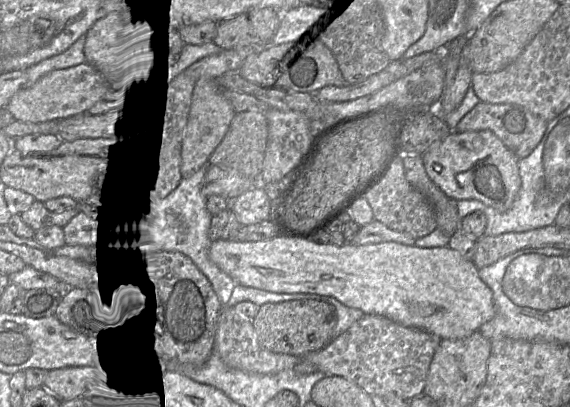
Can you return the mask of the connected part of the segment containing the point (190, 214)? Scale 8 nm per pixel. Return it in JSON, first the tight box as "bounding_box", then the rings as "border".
{"bounding_box":[152,163,237,308],"border":[[[207,163],[204,166],[202,166],[196,173],[189,177],[189,180],[186,183],[185,188],[180,194],[169,200],[159,202],[163,206],[166,219],[162,229],[161,238],[152,250],[155,253],[155,255],[160,253],[178,252],[188,256],[197,266],[197,268],[208,278],[213,289],[218,295],[223,305],[223,308],[234,307],[228,306],[228,299],[237,283],[230,276],[228,276],[226,273],[220,270],[209,258],[209,247],[212,243],[212,240],[210,239],[208,233],[212,215],[207,210],[207,197],[202,194],[202,186],[204,185],[204,177],[206,175],[206,172],[212,166],[216,165]]]}

